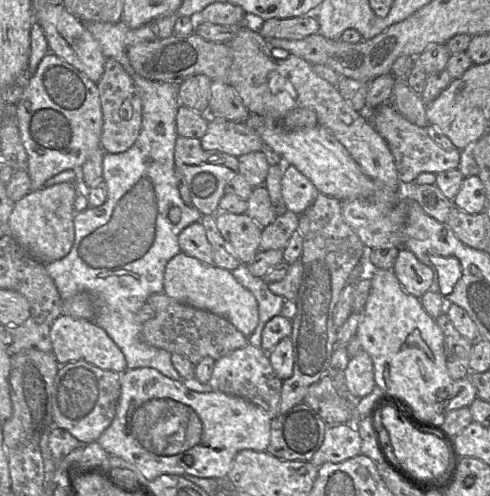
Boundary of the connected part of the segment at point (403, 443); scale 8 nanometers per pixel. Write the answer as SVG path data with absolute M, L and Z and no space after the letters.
M391 407L381 412L385 426L398 461L413 475L426 480L444 480L452 472L453 458L448 445L440 437L424 432L408 423L402 415Z

